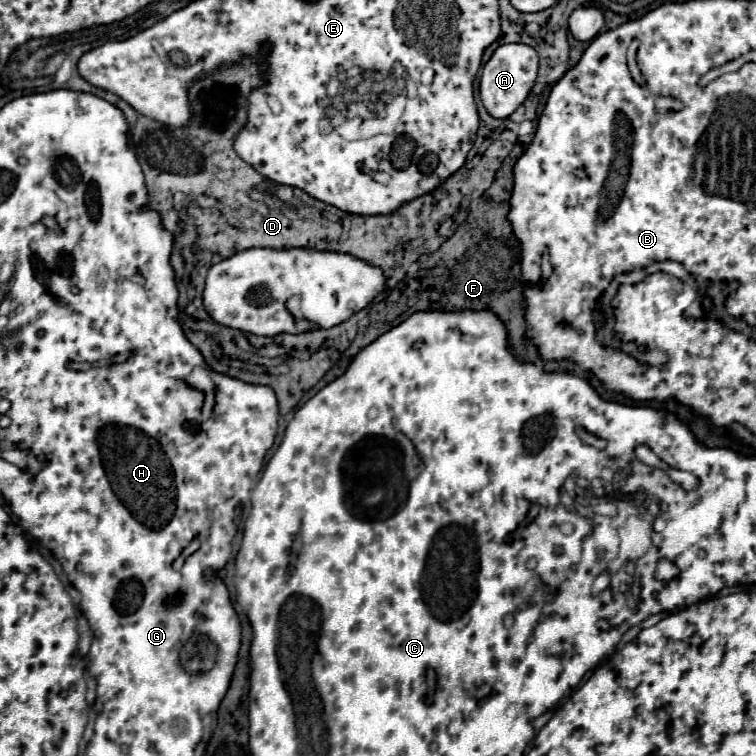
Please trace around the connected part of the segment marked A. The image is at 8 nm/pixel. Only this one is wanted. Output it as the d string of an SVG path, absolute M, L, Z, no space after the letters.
M501 45L497 51L491 55L487 65L483 67L481 81L479 81L479 95L485 105L485 109L497 117L509 117L529 95L535 77L537 77L537 51L529 45Z

